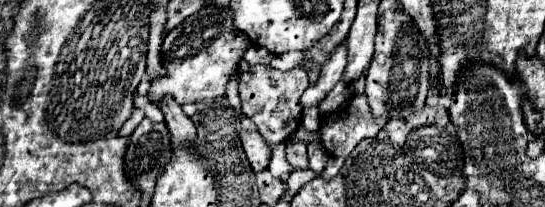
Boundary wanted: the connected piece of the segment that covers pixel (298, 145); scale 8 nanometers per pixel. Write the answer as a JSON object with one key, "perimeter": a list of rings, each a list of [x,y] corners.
{"perimeter":[[[301,140],[289,142],[287,148],[285,148],[285,154],[287,154],[287,162],[293,168],[297,168],[297,170],[309,168],[309,162],[307,162],[307,144],[305,142],[301,142]]]}

